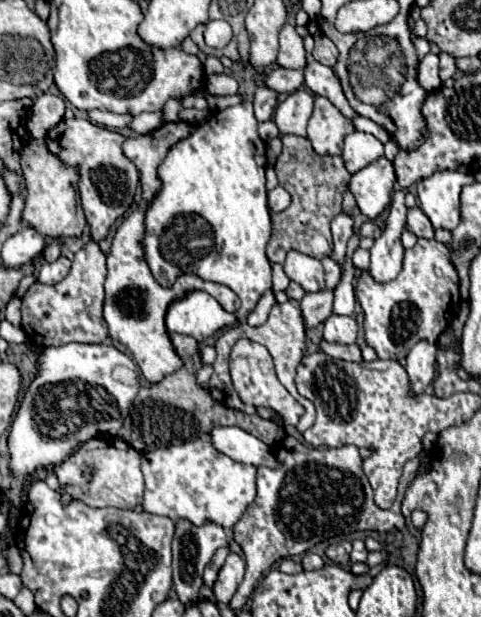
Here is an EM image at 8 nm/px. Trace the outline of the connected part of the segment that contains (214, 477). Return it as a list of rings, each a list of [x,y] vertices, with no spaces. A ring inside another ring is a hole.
[[[207,439],[149,451],[143,455],[141,469],[145,475],[143,509],[147,513],[167,515],[173,521],[185,517],[191,519],[191,523],[213,521],[223,529],[231,529],[255,497],[257,469],[229,459]]]

